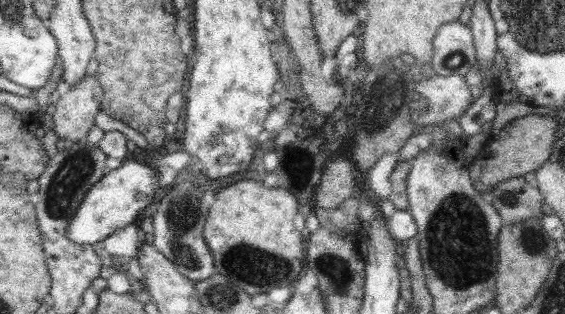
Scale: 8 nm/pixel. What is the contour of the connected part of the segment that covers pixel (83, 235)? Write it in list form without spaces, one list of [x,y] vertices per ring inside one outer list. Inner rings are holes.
[[[126,161],[118,169],[110,169],[85,195],[68,226],[68,239],[77,244],[93,244],[105,240],[111,233],[133,224],[139,211],[153,204],[158,169],[139,161]]]

